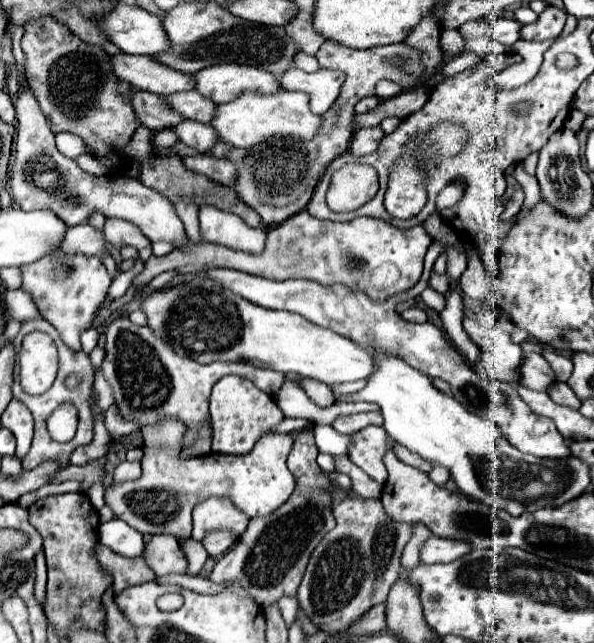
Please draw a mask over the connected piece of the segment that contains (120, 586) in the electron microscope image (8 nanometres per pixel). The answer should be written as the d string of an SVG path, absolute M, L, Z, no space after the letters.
M100 543L96 544L94 550L98 563L104 567L104 571L108 571L114 577L116 595L130 585L140 585L140 583L148 581L148 565L144 563L142 557L134 557L134 559L120 557L118 553L114 553Z

